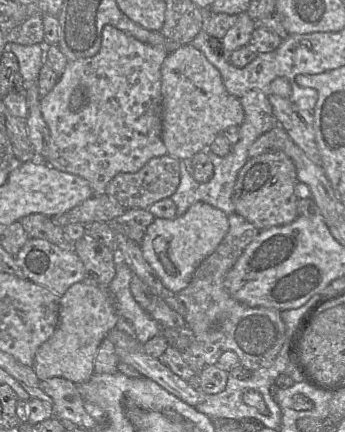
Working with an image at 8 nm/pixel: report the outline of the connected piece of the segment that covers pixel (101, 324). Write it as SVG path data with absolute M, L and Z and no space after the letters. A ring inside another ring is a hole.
M85 281L70 286L60 297L59 320L54 333L35 355L33 369L39 380L62 377L78 385L90 379L100 343L116 328L118 319L119 314L107 287Z

